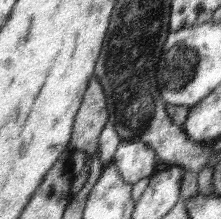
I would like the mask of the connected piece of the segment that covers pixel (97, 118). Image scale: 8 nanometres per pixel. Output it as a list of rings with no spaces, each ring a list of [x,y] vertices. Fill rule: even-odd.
[[[93,78],[87,85],[82,105],[75,117],[72,145],[86,156],[94,155],[98,149],[98,135],[109,121],[106,91],[99,78]]]

